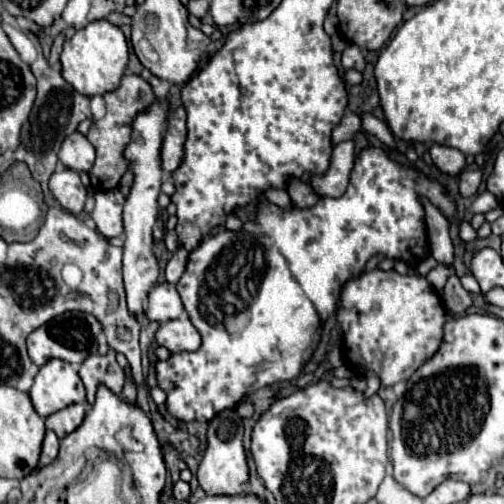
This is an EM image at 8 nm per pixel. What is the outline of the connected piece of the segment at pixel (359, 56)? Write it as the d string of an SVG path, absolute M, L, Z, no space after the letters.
M347 44L347 48L343 50L343 56L341 56L341 64L345 70L353 68L357 72L363 72L365 68L365 60L363 60L363 52L357 44Z

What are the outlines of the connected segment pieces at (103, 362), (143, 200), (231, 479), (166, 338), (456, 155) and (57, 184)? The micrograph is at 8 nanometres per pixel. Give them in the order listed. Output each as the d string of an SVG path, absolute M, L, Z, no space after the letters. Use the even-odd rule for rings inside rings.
M109 350L105 356L91 354L89 358L85 358L85 362L79 366L79 376L85 384L89 404L95 402L95 392L101 382L119 394L123 388L123 380L125 380L123 368L117 364L113 350Z
M157 102L145 112L141 112L133 122L133 136L131 144L125 150L127 160L131 162L131 170L135 174L135 184L131 188L131 194L127 196L125 210L123 210L123 222L125 222L125 246L123 246L123 284L127 294L127 308L133 318L141 318L145 314L145 300L149 290L157 284L159 278L159 264L153 252L153 236L151 228L155 224L159 204L159 188L161 188L161 134L167 124L167 102Z
M235 408L217 414L207 428L207 446L199 464L197 480L207 494L243 494L249 490L249 466L243 448L243 418Z
M175 318L159 326L157 344L171 352L195 352L201 346L201 334L189 318Z
M433 144L431 146L431 158L435 166L447 174L459 174L465 168L465 154L457 148Z
M57 168L49 178L49 190L55 200L71 214L81 214L85 208L87 192L79 180L79 174L69 168Z

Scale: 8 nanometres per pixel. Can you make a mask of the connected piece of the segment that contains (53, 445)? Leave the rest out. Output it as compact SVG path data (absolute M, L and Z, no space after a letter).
M47 430L43 446L41 446L41 458L39 458L39 466L47 466L51 464L59 454L59 438L55 436L53 430Z

